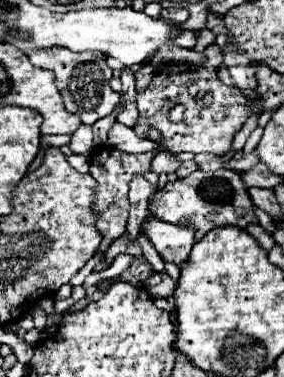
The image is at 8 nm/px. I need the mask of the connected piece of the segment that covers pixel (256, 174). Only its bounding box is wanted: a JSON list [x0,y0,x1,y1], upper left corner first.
[243,163,267,187]

